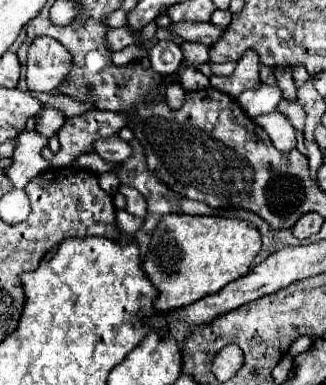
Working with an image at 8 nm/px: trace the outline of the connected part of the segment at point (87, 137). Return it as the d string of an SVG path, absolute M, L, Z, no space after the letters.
M88 110L80 116L68 118L64 126L58 130L60 152L52 158L54 168L70 166L70 162L84 152L92 152L92 144L100 138L114 136L120 128L126 126L126 118L120 112L102 112Z

